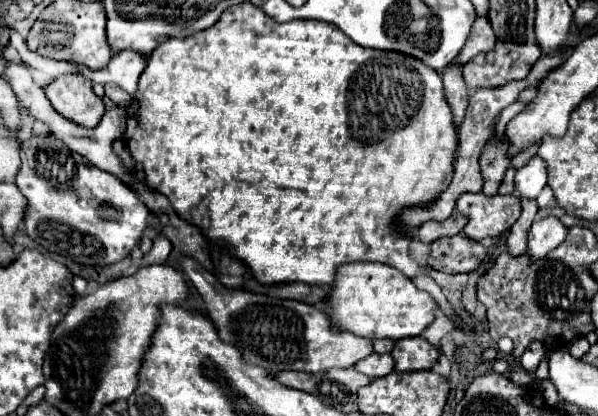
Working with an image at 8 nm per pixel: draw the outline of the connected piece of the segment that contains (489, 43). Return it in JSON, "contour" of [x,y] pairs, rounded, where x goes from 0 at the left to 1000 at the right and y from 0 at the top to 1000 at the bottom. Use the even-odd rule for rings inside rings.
{"contour":[[[806,38],[793,58],[793,72],[786,77],[786,91],[783,91],[779,111],[773,115],[773,130],[766,130],[763,144],[773,149],[773,154],[779,154],[783,144],[789,144],[793,135],[799,135],[803,125],[813,130],[813,125],[826,120],[829,101],[833,101],[833,91],[829,91],[829,82],[826,82],[826,72],[819,63],[819,48]]]}

